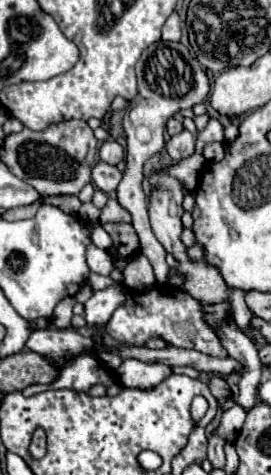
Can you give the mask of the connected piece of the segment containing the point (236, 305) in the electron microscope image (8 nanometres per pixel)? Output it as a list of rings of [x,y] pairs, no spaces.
[[[238,288],[232,290],[232,316],[234,316],[234,320],[236,320],[236,324],[238,324],[240,328],[248,328],[250,318],[254,316],[254,314],[248,310],[246,302],[244,302],[244,292],[238,290]]]

